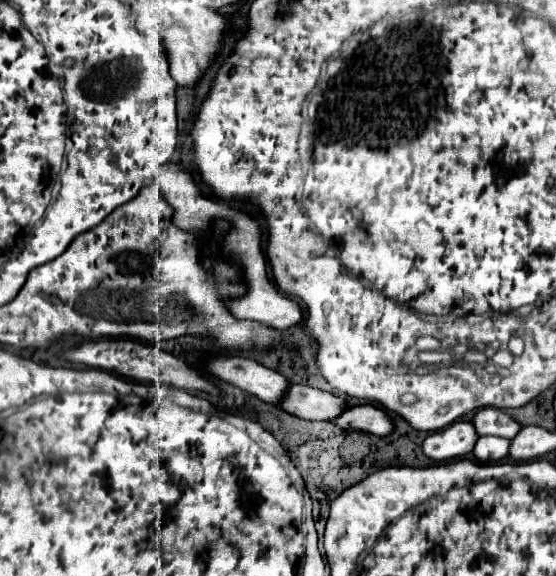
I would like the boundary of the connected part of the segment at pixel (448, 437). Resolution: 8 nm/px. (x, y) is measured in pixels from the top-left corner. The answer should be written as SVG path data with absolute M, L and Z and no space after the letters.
M454 422L446 430L438 430L426 436L422 450L432 460L450 460L458 456L466 456L472 452L472 444L478 434L470 422Z

